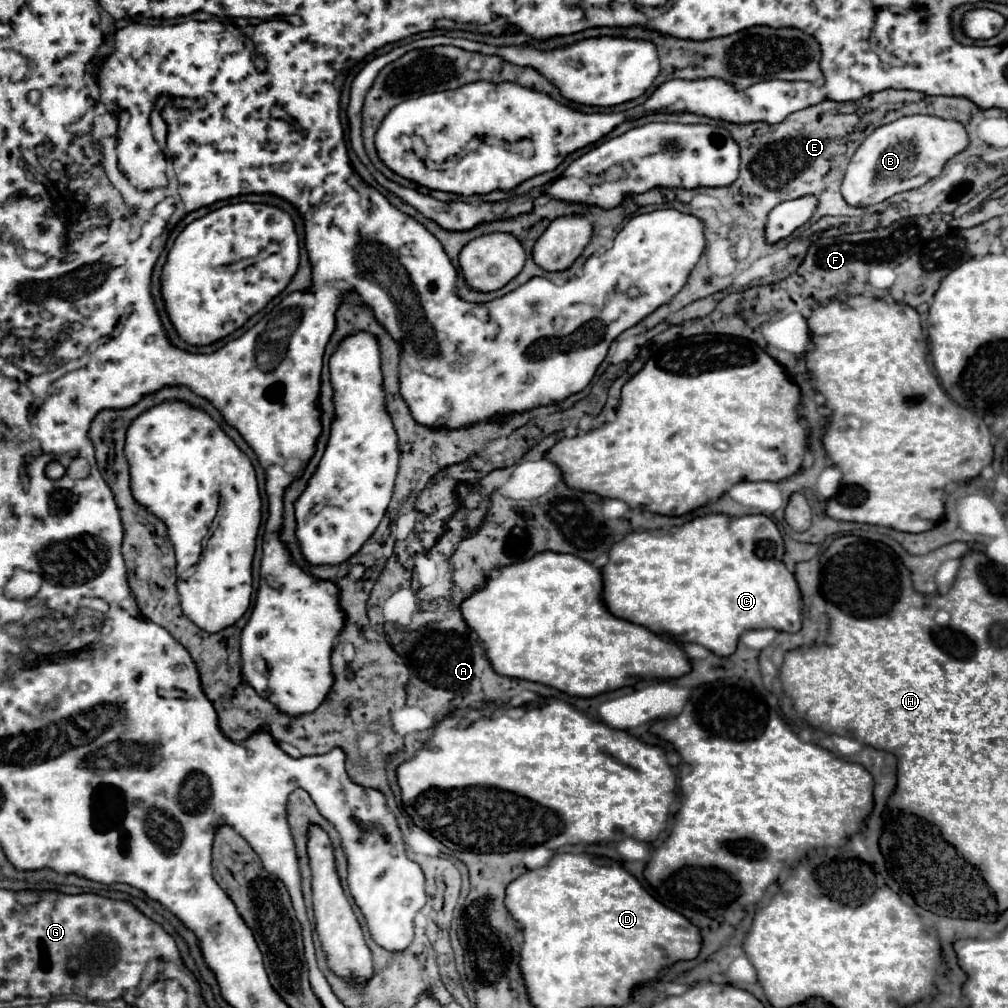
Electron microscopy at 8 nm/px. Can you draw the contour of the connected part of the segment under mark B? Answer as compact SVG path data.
M912 115L878 127L858 147L850 159L842 181L842 195L850 205L866 207L888 197L922 187L926 181L942 173L946 161L968 147L968 133L960 121L940 119L934 115Z

